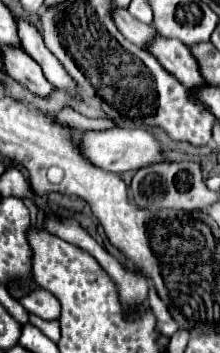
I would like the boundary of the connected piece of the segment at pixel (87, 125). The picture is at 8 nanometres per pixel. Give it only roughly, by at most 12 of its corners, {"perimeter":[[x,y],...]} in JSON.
{"perimeter":[[71,106],[56,119],[60,125],[80,132],[106,130],[115,126],[109,119],[87,118]]}

